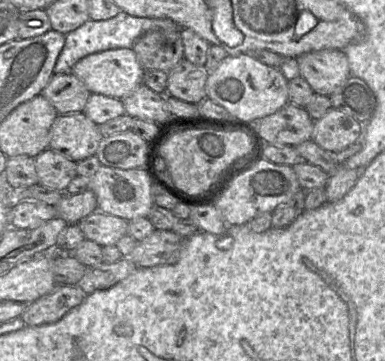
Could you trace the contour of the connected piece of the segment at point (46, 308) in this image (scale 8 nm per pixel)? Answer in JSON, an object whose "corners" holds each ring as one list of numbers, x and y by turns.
{"corners":[[77,285,57,286,50,293,34,301,20,315,27,326,38,326,60,320,80,305,87,294]]}

